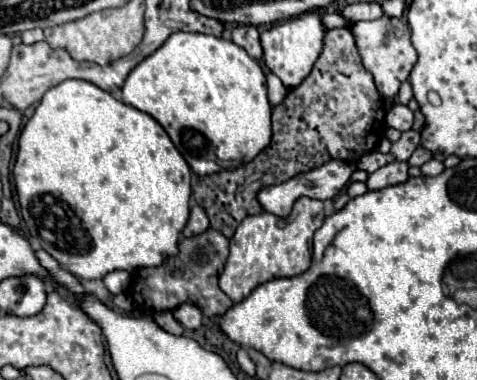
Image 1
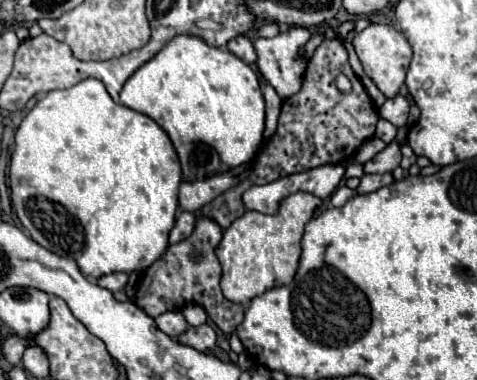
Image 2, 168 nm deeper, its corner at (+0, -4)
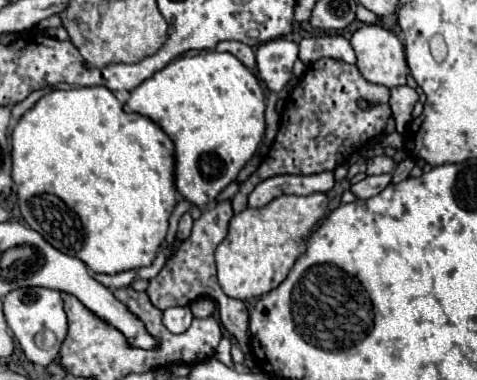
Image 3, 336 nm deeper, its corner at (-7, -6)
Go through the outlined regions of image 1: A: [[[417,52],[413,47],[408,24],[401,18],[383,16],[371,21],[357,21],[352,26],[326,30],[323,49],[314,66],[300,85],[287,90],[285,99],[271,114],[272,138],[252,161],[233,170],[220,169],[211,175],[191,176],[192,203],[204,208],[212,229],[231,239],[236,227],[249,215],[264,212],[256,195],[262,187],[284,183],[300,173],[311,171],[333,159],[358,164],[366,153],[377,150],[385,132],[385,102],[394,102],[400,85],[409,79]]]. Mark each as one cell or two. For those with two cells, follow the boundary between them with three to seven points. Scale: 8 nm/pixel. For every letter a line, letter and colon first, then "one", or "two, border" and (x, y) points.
A: two, border (349, 27), (361, 62), (371, 74), (375, 88), (384, 102)

